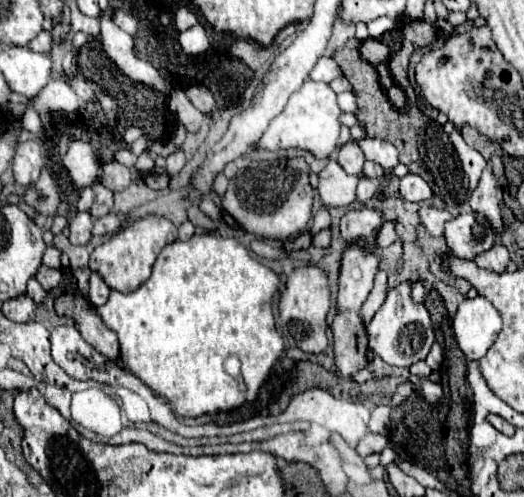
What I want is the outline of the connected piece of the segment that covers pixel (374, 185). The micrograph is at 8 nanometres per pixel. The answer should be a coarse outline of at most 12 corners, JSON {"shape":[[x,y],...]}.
{"shape":[[392,173],[382,179],[364,179],[356,187],[356,201],[364,205],[376,195],[382,183],[390,183]]}

